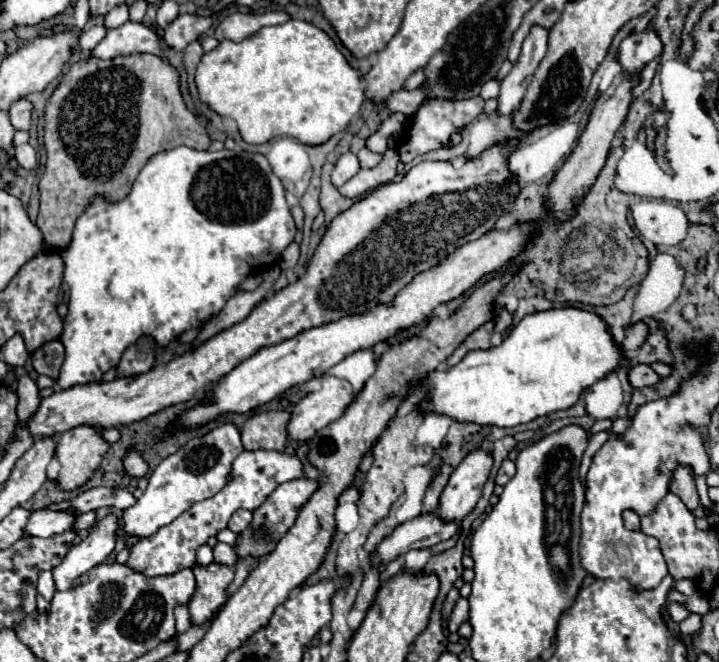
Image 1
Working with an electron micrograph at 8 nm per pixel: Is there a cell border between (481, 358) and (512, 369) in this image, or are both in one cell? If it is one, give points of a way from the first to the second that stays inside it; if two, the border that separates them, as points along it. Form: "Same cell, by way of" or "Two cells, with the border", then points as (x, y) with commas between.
Same cell, by way of (511, 366)

